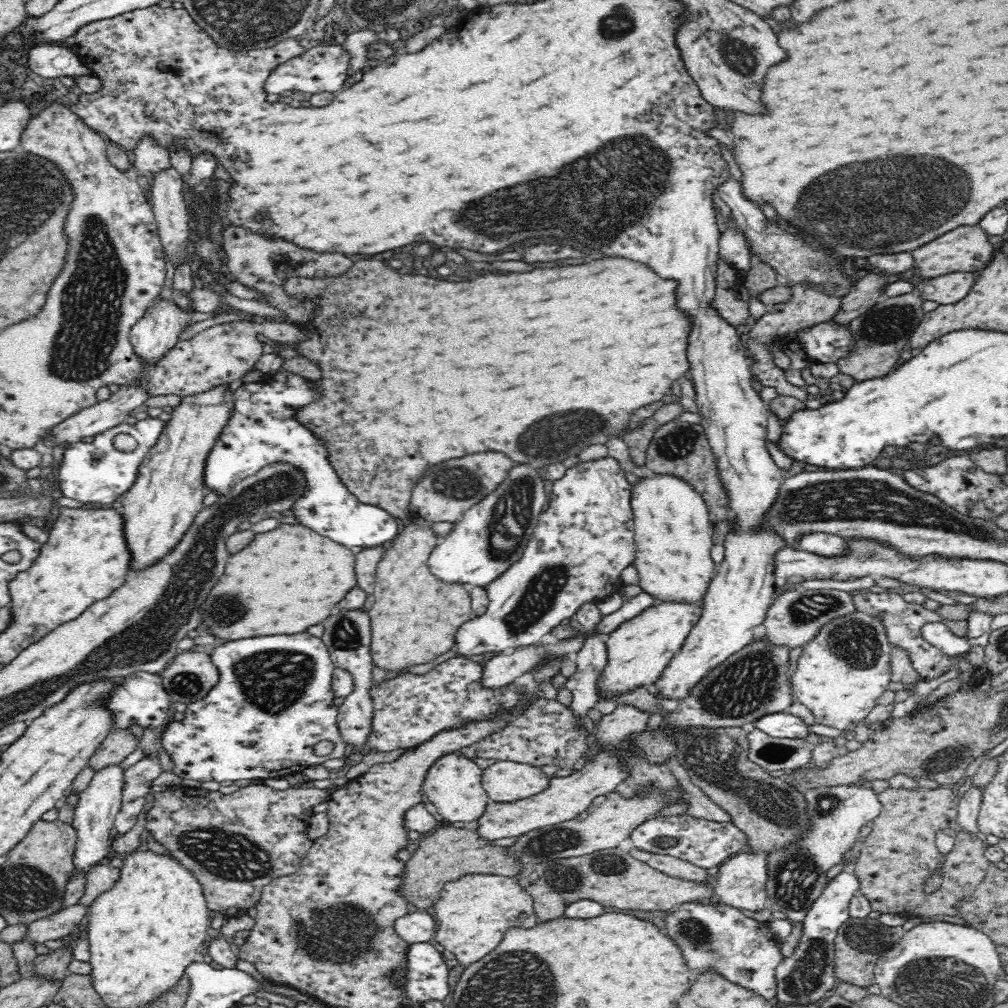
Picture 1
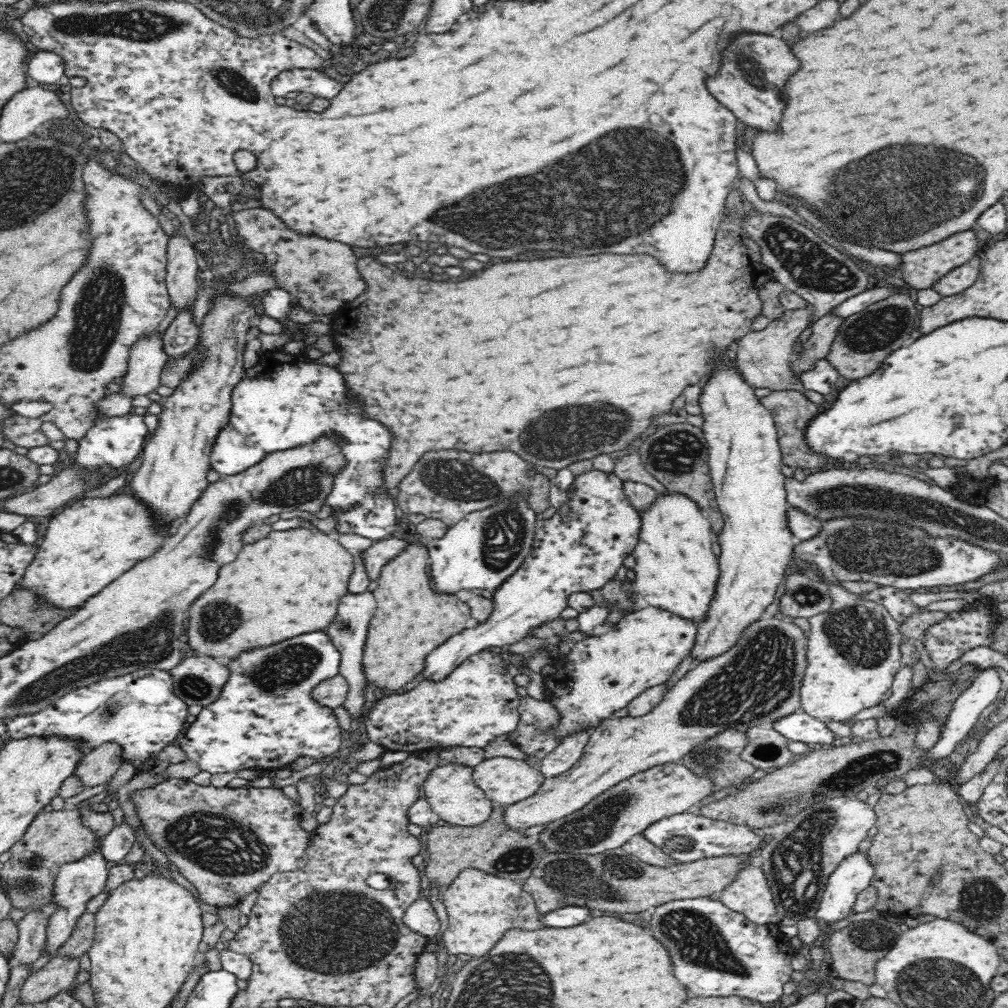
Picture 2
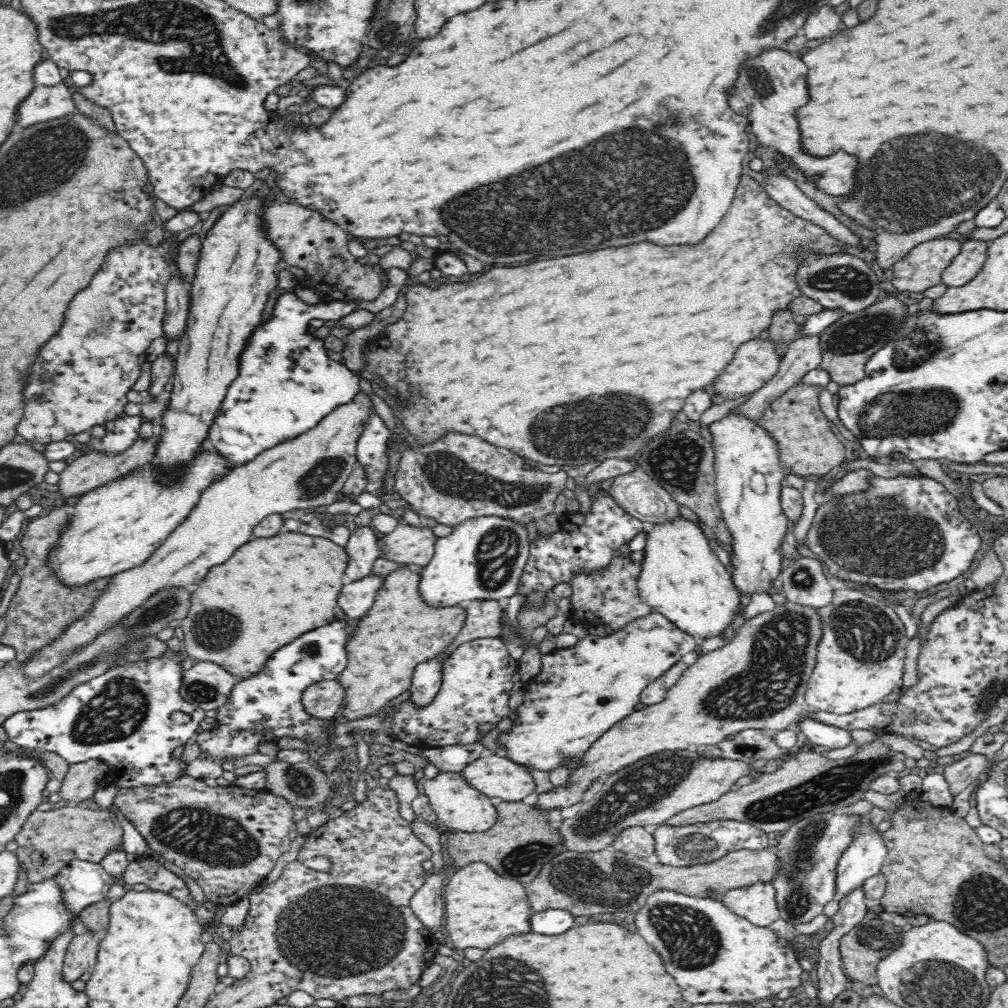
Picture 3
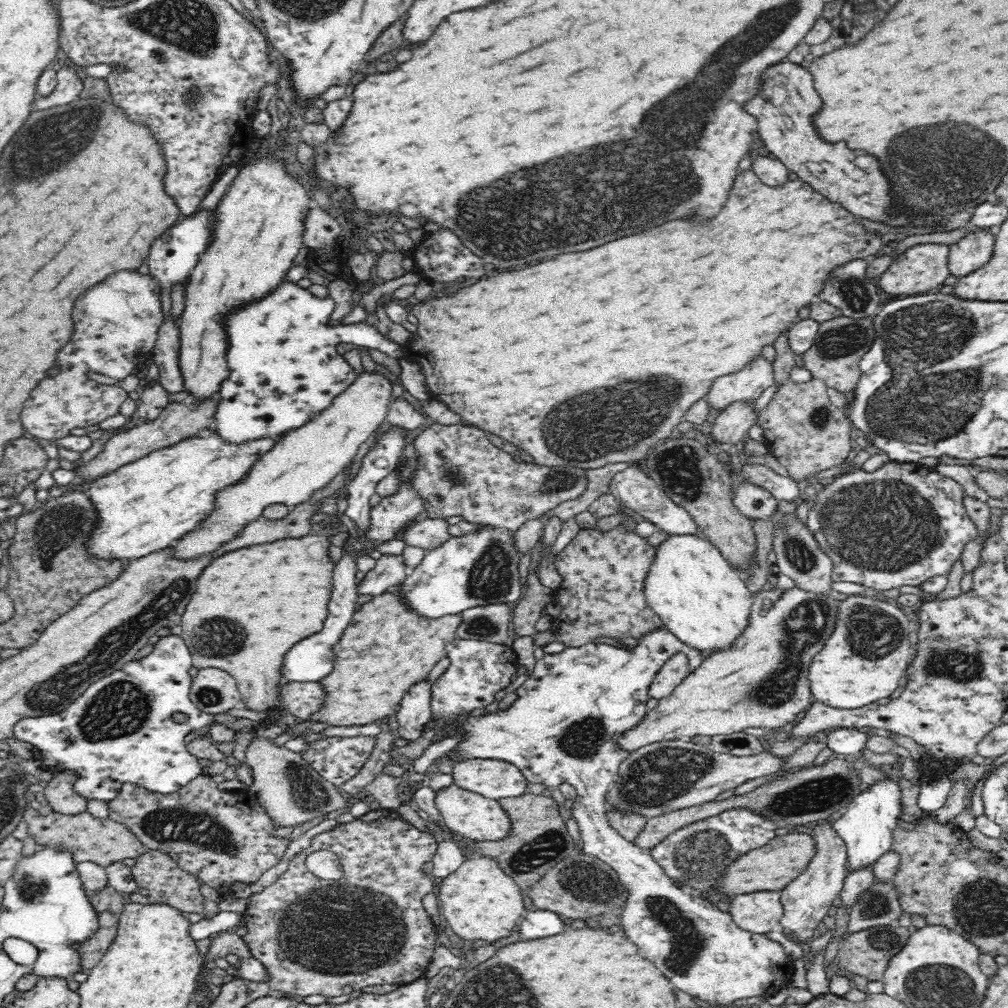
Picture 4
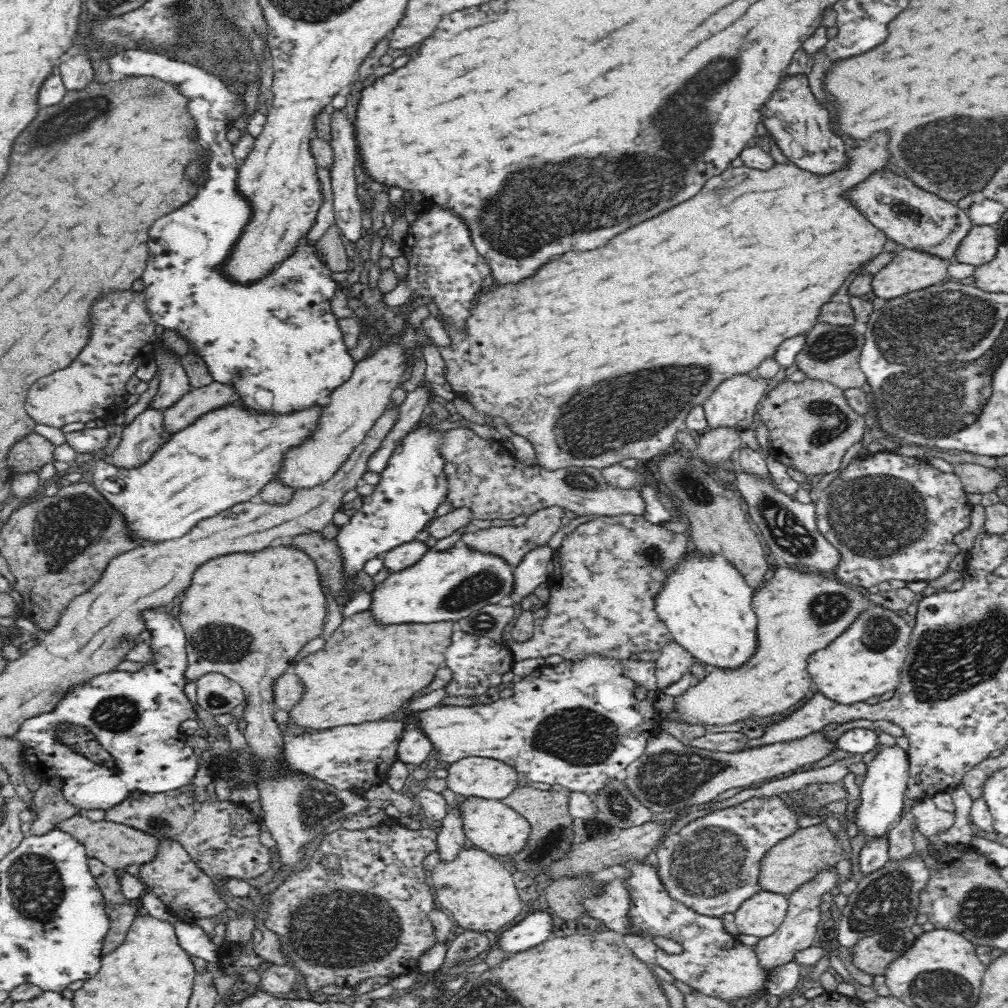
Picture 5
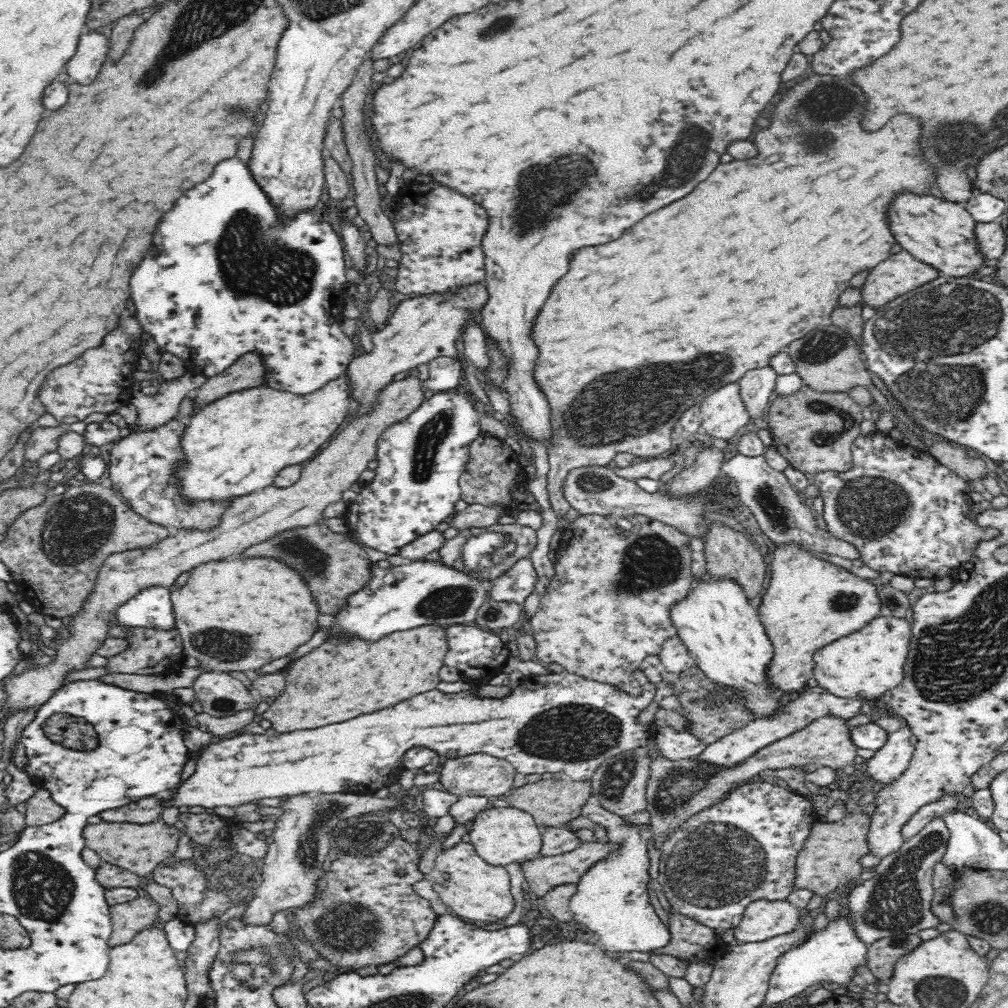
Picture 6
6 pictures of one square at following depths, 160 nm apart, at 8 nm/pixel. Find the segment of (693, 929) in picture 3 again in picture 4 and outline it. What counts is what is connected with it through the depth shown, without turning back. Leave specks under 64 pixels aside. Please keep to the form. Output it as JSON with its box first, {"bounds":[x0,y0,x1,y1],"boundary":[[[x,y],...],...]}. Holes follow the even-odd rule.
{"bounds":[450,627,794,1005],"boundary":[[[659,627],[655,631],[651,631],[643,639],[638,640],[638,644],[634,648],[616,647],[610,644],[594,644],[589,643],[583,645],[580,648],[565,648],[559,653],[545,653],[541,660],[536,662],[534,670],[528,680],[523,683],[518,689],[518,699],[506,710],[506,712],[498,712],[496,714],[488,714],[488,716],[482,716],[482,718],[470,718],[462,728],[468,732],[468,738],[456,748],[456,752],[450,754],[451,759],[494,759],[503,760],[507,763],[512,763],[517,766],[522,774],[526,777],[528,783],[534,782],[534,784],[546,784],[551,789],[556,788],[558,784],[565,782],[572,785],[577,792],[576,798],[572,806],[572,814],[576,819],[581,832],[582,848],[581,850],[589,855],[595,856],[600,860],[603,860],[606,864],[609,864],[617,873],[620,883],[628,890],[630,900],[626,901],[624,910],[622,910],[622,926],[628,934],[630,940],[634,940],[634,944],[646,952],[646,958],[650,958],[650,962],[654,962],[668,978],[670,982],[674,984],[674,988],[690,994],[692,998],[703,1000],[708,1004],[714,1005],[729,1005],[735,1000],[742,1000],[742,998],[752,998],[752,996],[767,997],[772,996],[780,988],[788,987],[791,984],[791,976],[794,970],[793,961],[789,958],[789,955],[784,951],[784,947],[777,941],[770,939],[767,934],[755,934],[742,930],[732,918],[729,911],[722,911],[715,906],[715,903],[708,902],[706,898],[700,898],[698,894],[689,891],[682,886],[676,884],[670,879],[664,872],[663,868],[653,859],[650,851],[645,850],[643,847],[635,845],[633,842],[622,838],[618,832],[610,826],[608,816],[606,815],[605,794],[610,788],[610,784],[618,774],[618,768],[621,766],[622,760],[625,760],[629,752],[621,749],[621,746],[617,745],[617,740],[621,738],[627,731],[631,731],[633,727],[636,727],[638,723],[644,718],[646,710],[646,702],[649,699],[649,686],[654,681],[656,674],[662,669],[662,666],[666,662],[670,661],[670,658],[674,658],[674,655],[678,653],[684,653],[685,655],[691,648],[686,644],[683,644],[672,632],[667,631],[663,627]]]}

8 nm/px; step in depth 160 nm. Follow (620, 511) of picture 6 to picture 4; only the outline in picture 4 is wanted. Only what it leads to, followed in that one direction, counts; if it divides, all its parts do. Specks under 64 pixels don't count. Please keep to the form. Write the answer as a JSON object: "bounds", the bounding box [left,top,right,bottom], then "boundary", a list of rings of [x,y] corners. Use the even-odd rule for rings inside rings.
{"bounds":[409,423,586,533],"boundary":[[[432,423],[424,431],[409,439],[414,445],[417,472],[413,488],[424,500],[428,519],[446,519],[461,516],[462,521],[478,525],[490,524],[513,533],[529,520],[546,520],[545,516],[559,504],[578,498],[586,490],[586,471],[574,467],[547,467],[546,465],[516,462],[508,452],[498,448],[478,427],[466,424],[444,425]]]}

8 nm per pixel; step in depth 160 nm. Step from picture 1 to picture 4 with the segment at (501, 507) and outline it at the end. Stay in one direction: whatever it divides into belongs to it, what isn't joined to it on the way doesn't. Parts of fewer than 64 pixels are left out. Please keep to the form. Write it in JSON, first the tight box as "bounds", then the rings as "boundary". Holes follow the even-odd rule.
{"bounds":[400,524,524,618],"boundary":[[[482,524],[462,536],[449,536],[444,544],[426,552],[421,563],[403,580],[400,599],[408,611],[428,618],[461,615],[470,608],[488,604],[513,605],[524,592],[518,573],[521,556],[512,531]]]}

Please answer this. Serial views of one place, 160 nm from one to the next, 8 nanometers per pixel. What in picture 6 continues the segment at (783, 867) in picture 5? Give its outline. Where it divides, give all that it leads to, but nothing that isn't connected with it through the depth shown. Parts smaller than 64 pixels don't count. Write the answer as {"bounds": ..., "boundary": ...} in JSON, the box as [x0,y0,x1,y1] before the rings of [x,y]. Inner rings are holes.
{"bounds":[798,814,871,898],"boundary":[[[866,814],[846,815],[838,822],[816,822],[802,845],[802,856],[798,856],[798,888],[812,890],[823,898],[832,896],[832,890],[864,872],[858,860],[868,854],[868,834],[871,819]]]}

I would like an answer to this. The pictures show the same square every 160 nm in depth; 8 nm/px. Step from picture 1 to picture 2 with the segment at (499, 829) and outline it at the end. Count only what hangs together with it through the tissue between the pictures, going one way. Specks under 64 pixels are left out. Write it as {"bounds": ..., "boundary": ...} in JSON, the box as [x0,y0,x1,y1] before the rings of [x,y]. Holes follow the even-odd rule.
{"bounds":[502,618,806,831],"boundary":[[[772,618],[770,620],[758,620],[756,624],[752,624],[750,628],[746,628],[746,632],[742,634],[738,646],[730,648],[728,652],[725,652],[723,655],[710,660],[710,662],[700,662],[695,666],[691,666],[690,671],[673,686],[670,690],[665,693],[663,699],[660,701],[660,704],[657,704],[648,714],[639,717],[622,717],[622,718],[606,718],[600,720],[596,726],[594,726],[589,742],[586,744],[586,748],[580,757],[578,762],[574,763],[574,766],[571,766],[566,772],[559,774],[558,776],[547,777],[545,781],[541,784],[541,787],[538,789],[538,792],[535,792],[530,798],[521,800],[520,802],[506,805],[504,814],[502,814],[502,819],[506,823],[506,827],[514,831],[524,831],[531,826],[536,825],[547,825],[553,820],[558,820],[564,818],[565,816],[572,815],[573,812],[580,811],[585,804],[592,802],[596,796],[601,795],[603,792],[609,790],[610,787],[616,786],[616,784],[629,779],[631,776],[637,775],[639,772],[644,772],[649,768],[654,768],[660,766],[661,764],[676,763],[680,762],[681,758],[694,749],[698,744],[703,744],[706,740],[709,740],[711,737],[718,735],[718,732],[729,731],[730,729],[734,731],[739,731],[745,734],[749,728],[753,726],[771,726],[771,723],[778,718],[784,718],[796,712],[796,708],[801,707],[800,700],[800,686],[806,671],[806,636],[804,632],[792,623],[790,618]]]}

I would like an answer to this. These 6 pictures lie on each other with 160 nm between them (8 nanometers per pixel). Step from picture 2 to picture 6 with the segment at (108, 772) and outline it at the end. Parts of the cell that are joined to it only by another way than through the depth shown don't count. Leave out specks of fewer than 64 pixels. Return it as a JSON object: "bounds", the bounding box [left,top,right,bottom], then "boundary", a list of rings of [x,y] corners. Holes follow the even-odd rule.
{"bounds":[25,787,64,827],"boundary":[[[38,787],[34,796],[26,802],[25,824],[28,827],[38,827],[57,821],[64,815],[64,808],[51,799],[50,791]]]}

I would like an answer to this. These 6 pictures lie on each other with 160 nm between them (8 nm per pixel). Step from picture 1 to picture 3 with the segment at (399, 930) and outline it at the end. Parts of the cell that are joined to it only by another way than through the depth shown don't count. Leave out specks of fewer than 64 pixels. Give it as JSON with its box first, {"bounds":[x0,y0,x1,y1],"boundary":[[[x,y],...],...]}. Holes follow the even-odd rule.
{"bounds":[410,865,453,933],"boundary":[[[446,865],[445,872],[440,876],[429,874],[422,888],[417,890],[410,900],[410,909],[416,915],[416,919],[433,933],[442,930],[442,917],[445,916],[442,889],[452,871],[453,869]]]}

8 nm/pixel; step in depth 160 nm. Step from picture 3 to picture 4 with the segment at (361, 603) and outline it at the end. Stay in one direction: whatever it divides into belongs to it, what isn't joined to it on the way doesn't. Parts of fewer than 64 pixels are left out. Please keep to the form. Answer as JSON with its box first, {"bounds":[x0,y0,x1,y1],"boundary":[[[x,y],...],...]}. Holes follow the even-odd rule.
{"bounds":[358,556,408,597],"boundary":[[[378,556],[375,566],[368,572],[358,584],[358,595],[376,597],[380,594],[402,584],[408,575],[404,568],[404,559],[400,556]]]}

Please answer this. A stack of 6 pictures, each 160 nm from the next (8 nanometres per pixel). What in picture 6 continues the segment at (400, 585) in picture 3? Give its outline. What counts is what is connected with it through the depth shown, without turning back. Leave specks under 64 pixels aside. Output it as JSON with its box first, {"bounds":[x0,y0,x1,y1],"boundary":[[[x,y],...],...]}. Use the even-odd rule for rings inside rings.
{"bounds":[263,624,447,733],"boundary":[[[436,624],[417,627],[410,631],[394,632],[386,636],[386,640],[378,640],[378,644],[362,644],[360,640],[346,640],[346,644],[326,642],[320,648],[312,650],[310,654],[290,664],[290,668],[287,668],[288,672],[284,674],[286,688],[273,704],[269,705],[263,713],[263,718],[268,718],[272,722],[272,732],[282,733],[320,728],[326,724],[350,720],[360,714],[378,712],[410,696],[436,689],[436,685],[440,683],[438,673],[443,667],[447,649],[446,627]],[[302,676],[312,676],[312,678],[308,678],[310,682],[304,684]]]}

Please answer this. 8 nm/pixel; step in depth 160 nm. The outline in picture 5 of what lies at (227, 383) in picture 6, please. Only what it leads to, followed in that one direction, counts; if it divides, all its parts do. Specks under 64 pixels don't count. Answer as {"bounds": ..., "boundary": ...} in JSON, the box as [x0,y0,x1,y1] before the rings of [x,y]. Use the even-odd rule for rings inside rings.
{"bounds":[162,381,238,433],"boundary":[[[214,381],[209,386],[198,388],[184,395],[178,402],[162,410],[164,428],[170,433],[180,432],[202,415],[238,402],[238,394],[226,384]]]}

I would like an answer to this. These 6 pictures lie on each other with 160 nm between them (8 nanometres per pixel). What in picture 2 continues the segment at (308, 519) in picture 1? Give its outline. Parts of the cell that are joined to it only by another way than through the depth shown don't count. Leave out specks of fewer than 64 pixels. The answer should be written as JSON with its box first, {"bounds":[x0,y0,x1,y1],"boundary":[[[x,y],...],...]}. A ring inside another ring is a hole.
{"bounds":[210,350,402,541],"boundary":[[[279,350],[261,352],[259,361],[243,375],[236,384],[231,396],[233,405],[230,422],[218,433],[211,455],[210,464],[220,476],[234,476],[261,463],[270,453],[306,446],[316,442],[320,437],[332,437],[334,445],[342,449],[344,466],[334,474],[334,482],[330,494],[326,496],[322,506],[329,506],[329,514],[334,521],[334,528],[340,534],[357,534],[374,541],[395,536],[402,530],[399,527],[401,514],[394,501],[386,495],[382,487],[382,462],[390,450],[390,432],[376,422],[366,420],[346,396],[344,378],[334,369],[326,365],[310,363],[302,354],[284,354]]]}

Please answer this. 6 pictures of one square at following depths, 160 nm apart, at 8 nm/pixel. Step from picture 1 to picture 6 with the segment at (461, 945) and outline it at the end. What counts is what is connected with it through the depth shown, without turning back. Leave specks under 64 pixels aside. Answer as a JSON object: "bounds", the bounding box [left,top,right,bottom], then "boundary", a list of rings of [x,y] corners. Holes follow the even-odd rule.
{"bounds":[431,839,515,922],"boundary":[[[467,839],[440,852],[434,862],[434,874],[440,874],[446,880],[443,884],[431,880],[434,892],[442,902],[452,909],[461,919],[476,922],[498,922],[510,914],[515,907],[514,897],[510,893],[510,878],[504,867],[488,864]]]}

